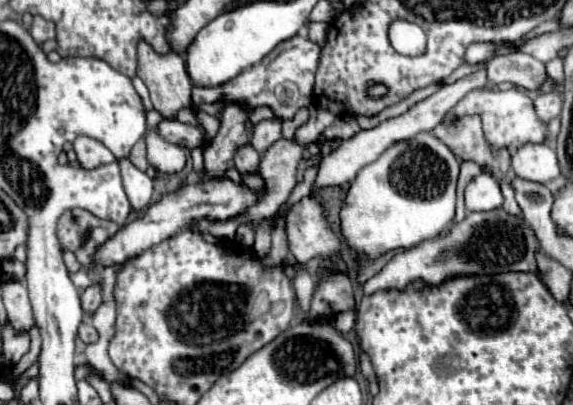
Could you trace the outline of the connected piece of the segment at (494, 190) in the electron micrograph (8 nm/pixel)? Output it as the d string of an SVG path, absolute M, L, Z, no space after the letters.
M480 172L468 186L466 186L466 208L470 212L490 212L502 208L504 196L496 178L488 172Z

